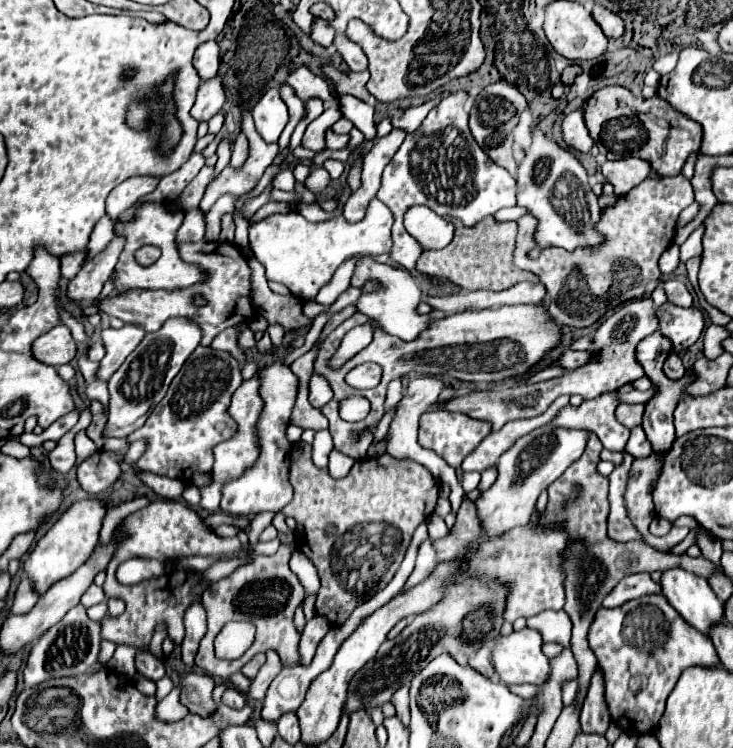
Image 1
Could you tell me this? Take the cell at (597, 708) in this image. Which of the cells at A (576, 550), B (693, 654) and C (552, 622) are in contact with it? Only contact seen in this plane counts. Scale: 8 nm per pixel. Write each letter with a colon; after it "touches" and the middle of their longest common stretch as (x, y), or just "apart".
A: touches (588, 685)
B: touches (603, 693)
C: apart

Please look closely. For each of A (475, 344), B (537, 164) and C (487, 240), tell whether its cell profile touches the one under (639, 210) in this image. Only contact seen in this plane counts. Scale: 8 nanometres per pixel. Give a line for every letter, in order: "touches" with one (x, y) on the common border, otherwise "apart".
A: touches (549, 312)
B: touches (580, 247)
C: touches (512, 257)

